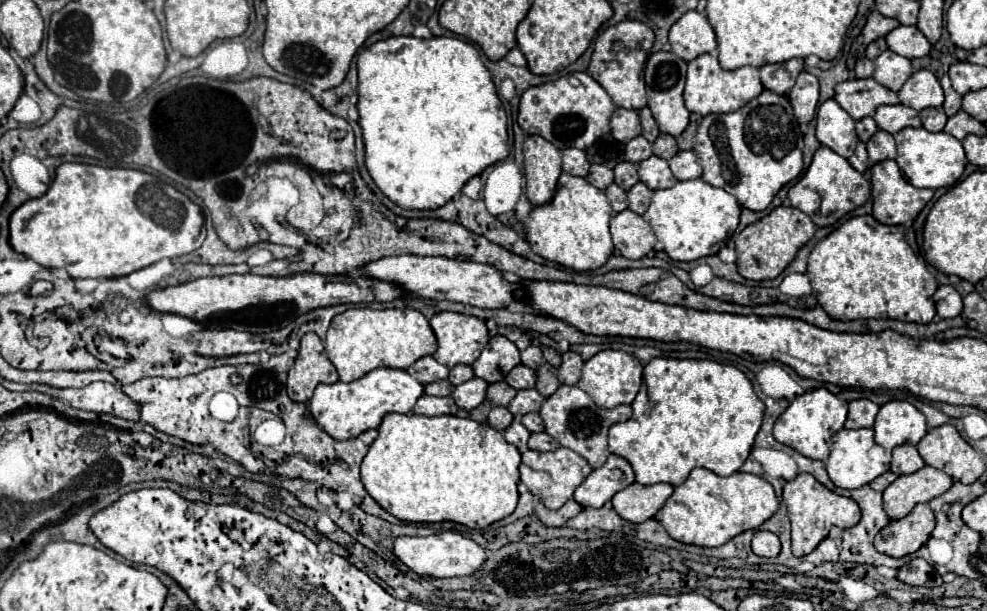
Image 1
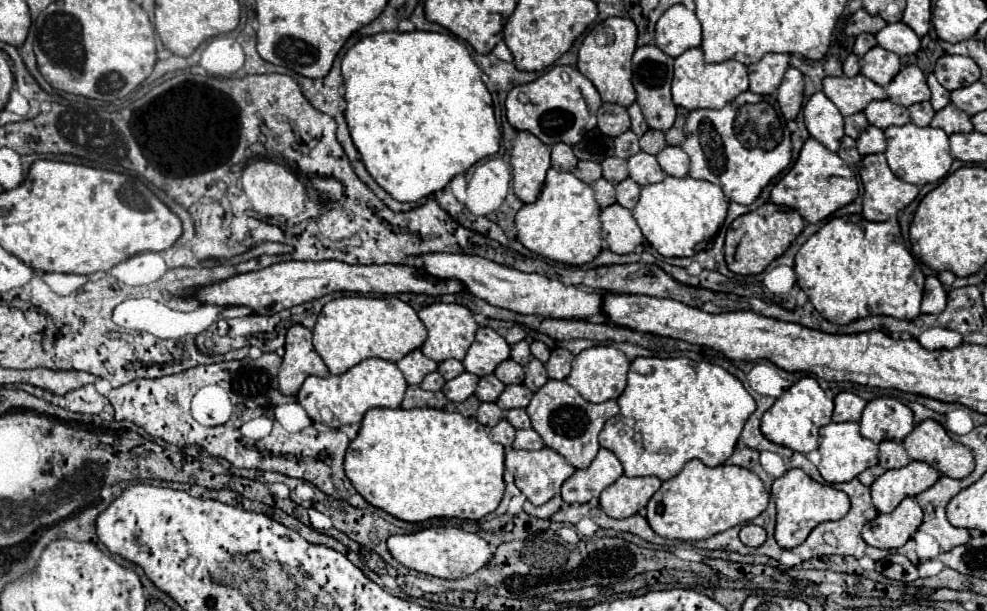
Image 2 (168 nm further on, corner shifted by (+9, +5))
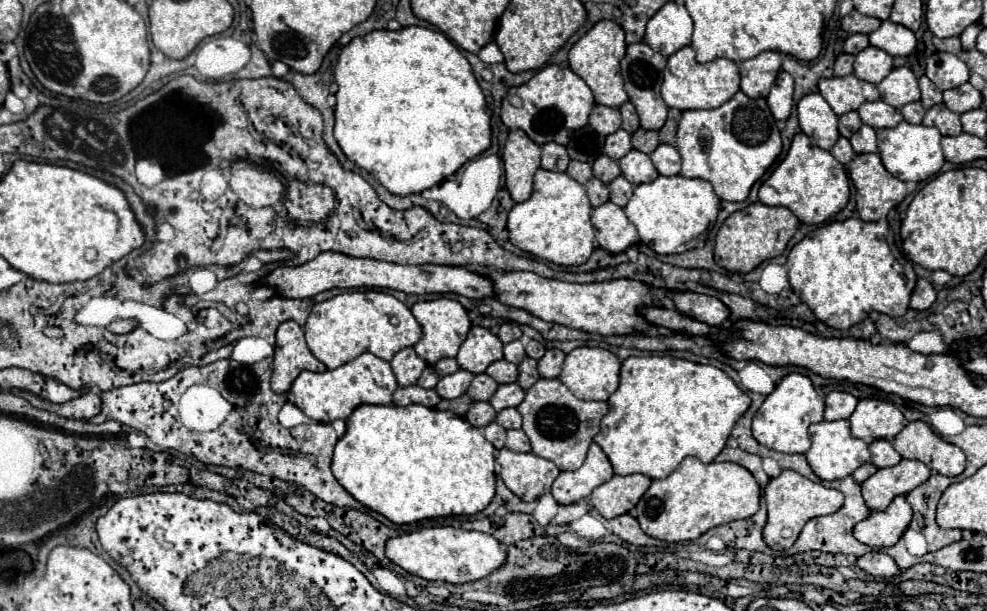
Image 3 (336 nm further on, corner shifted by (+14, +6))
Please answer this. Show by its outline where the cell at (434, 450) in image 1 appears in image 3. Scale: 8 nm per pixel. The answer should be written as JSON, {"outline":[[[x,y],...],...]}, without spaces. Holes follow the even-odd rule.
{"outline":[[[363,404],[359,406],[351,418],[347,420],[347,432],[343,438],[339,438],[337,446],[335,446],[335,454],[333,454],[333,464],[331,464],[331,470],[333,470],[333,476],[339,480],[339,484],[353,496],[357,498],[363,506],[383,514],[387,520],[395,522],[395,524],[411,524],[411,522],[417,522],[417,520],[425,520],[439,517],[451,516],[451,514],[465,514],[465,516],[474,516],[483,512],[493,496],[495,496],[495,472],[493,472],[493,466],[495,466],[495,448],[493,444],[489,444],[483,436],[483,432],[475,426],[471,426],[465,418],[461,416],[455,416],[453,412],[441,412],[441,410],[435,410],[435,408],[427,408],[427,406],[421,406],[421,404],[411,404],[411,406],[373,406],[373,404]]]}

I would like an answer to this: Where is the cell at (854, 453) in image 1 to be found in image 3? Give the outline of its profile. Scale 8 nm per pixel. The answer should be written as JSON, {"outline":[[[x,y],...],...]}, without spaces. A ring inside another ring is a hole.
{"outline":[[[835,420],[835,422],[817,422],[809,426],[809,436],[811,436],[811,448],[805,452],[807,462],[811,470],[821,478],[821,480],[839,480],[849,474],[853,474],[861,464],[871,460],[869,446],[851,436],[849,432],[849,422],[847,420]]]}

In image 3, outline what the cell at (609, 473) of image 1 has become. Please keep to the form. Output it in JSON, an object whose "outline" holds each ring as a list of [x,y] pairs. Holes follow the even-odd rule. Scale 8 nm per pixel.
{"outline":[[[591,444],[583,466],[575,472],[561,472],[553,482],[551,492],[559,504],[573,504],[581,498],[587,498],[597,486],[607,482],[611,476],[613,468],[609,458],[597,444]]]}

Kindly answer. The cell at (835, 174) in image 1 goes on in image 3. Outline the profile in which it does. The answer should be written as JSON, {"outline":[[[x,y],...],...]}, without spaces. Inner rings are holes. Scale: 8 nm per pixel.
{"outline":[[[797,134],[793,138],[787,156],[759,188],[759,200],[765,206],[785,206],[803,224],[821,224],[829,220],[847,206],[849,194],[851,186],[845,168],[831,152],[817,148],[817,144],[813,144],[805,134]]]}

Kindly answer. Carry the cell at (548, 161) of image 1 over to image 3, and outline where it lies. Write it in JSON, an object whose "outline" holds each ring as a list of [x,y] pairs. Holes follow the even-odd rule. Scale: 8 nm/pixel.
{"outline":[[[511,130],[503,148],[505,182],[515,202],[525,202],[533,192],[533,176],[541,162],[541,146],[525,132]]]}

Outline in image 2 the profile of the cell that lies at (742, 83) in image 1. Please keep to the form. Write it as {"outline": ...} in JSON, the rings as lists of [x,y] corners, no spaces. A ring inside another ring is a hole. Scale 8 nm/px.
{"outline":[[[688,49],[674,61],[674,81],[672,81],[672,101],[678,107],[684,107],[688,111],[694,109],[722,109],[732,99],[736,99],[740,93],[748,89],[748,69],[746,65],[730,59],[724,63],[704,63],[702,49]]]}

